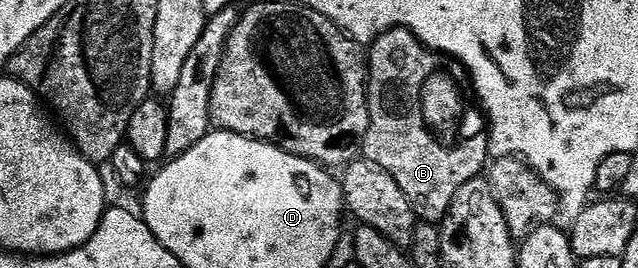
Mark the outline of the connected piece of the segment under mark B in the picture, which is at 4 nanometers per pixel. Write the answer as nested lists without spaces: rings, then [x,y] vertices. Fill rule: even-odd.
[[[388,29],[367,49],[369,126],[363,157],[399,183],[399,191],[407,195],[413,212],[425,223],[440,222],[463,183],[478,180],[491,157],[488,132],[480,133],[479,139],[457,151],[447,151],[445,141],[449,137],[429,137],[421,129],[421,111],[417,107],[419,85],[433,79],[443,81],[443,91],[451,91],[451,85],[458,85],[459,81],[448,64],[442,54],[423,45],[409,29]]]

